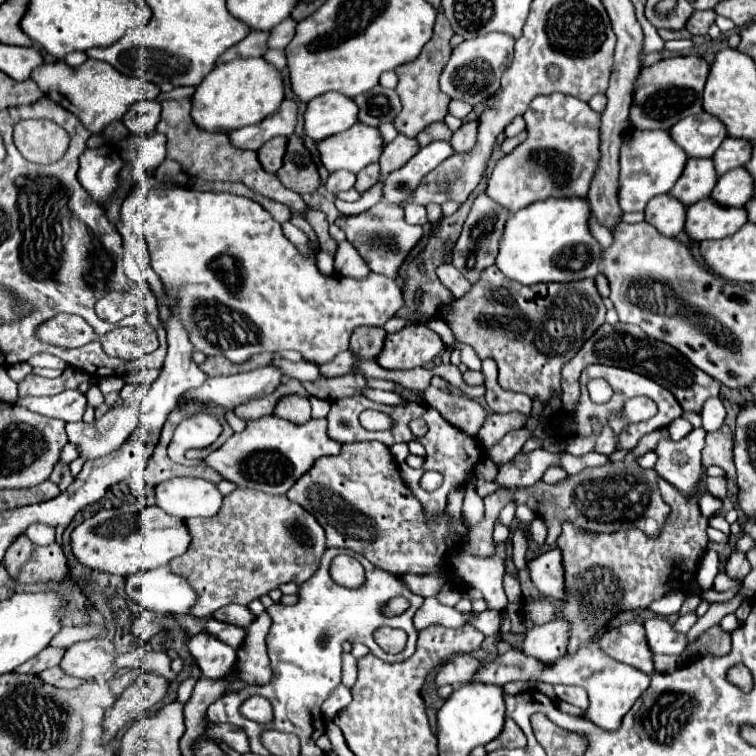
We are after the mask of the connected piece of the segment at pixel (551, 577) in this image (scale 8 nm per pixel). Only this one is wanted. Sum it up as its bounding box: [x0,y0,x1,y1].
[529,548,565,602]

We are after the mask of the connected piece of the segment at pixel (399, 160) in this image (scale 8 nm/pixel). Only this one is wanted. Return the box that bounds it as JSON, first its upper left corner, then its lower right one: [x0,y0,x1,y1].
[381,134,419,176]

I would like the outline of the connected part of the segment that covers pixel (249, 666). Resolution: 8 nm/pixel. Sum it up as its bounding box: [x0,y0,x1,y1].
[237,612,271,684]

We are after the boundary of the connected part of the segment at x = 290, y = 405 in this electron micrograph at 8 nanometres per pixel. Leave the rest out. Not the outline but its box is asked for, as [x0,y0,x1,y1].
[275,396,311,424]

